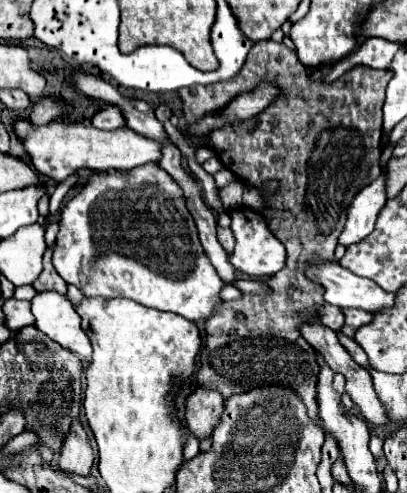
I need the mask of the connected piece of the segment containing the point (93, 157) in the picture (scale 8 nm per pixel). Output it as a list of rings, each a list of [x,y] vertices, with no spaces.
[[[18,122],[16,130],[18,130],[18,136],[24,144],[24,150],[32,158],[34,168],[40,174],[50,176],[56,184],[64,182],[78,168],[130,170],[134,166],[142,166],[142,164],[160,160],[160,146],[156,146],[156,142],[148,142],[148,138],[136,134],[130,128],[106,132],[106,130],[94,128],[92,124],[52,122],[52,124],[42,126],[42,128],[32,128],[28,122]]]

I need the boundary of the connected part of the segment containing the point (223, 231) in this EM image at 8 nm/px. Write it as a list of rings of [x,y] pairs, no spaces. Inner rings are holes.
[[[218,228],[218,240],[226,248],[226,252],[232,254],[232,250],[234,250],[234,234],[232,234],[232,230],[230,228]]]

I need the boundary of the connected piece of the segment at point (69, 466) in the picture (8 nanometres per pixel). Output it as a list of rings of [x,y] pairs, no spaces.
[[[80,422],[72,424],[72,430],[64,442],[64,448],[62,448],[56,464],[64,472],[82,474],[82,476],[90,474],[90,468],[94,464],[94,454],[92,454],[92,446],[90,446],[88,436]]]

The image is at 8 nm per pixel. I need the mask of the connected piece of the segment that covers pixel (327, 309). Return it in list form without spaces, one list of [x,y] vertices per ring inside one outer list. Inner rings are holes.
[[[324,304],[320,312],[322,312],[322,322],[324,322],[324,326],[328,326],[328,328],[332,328],[332,330],[336,330],[336,332],[344,326],[344,312],[342,312],[340,308],[336,308],[336,306],[332,306],[332,304]]]

